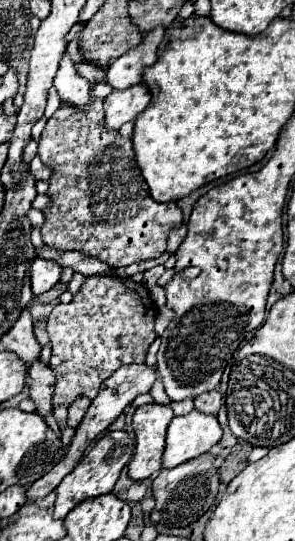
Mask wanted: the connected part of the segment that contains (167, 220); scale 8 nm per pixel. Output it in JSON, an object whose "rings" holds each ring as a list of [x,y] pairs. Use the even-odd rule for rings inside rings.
{"rings":[[[91,93],[89,105],[79,111],[73,105],[63,103],[53,117],[47,121],[41,139],[39,139],[39,157],[43,165],[53,169],[49,177],[47,197],[51,199],[51,207],[43,209],[45,223],[41,227],[43,243],[51,249],[59,251],[79,251],[87,257],[95,257],[113,269],[127,267],[131,263],[155,259],[167,251],[167,237],[173,227],[181,227],[183,215],[177,203],[157,203],[149,187],[137,167],[133,143],[127,137],[121,137],[119,131],[111,131],[105,127],[105,113],[103,113],[103,99]],[[57,203],[73,203],[69,211],[61,211]]]}

